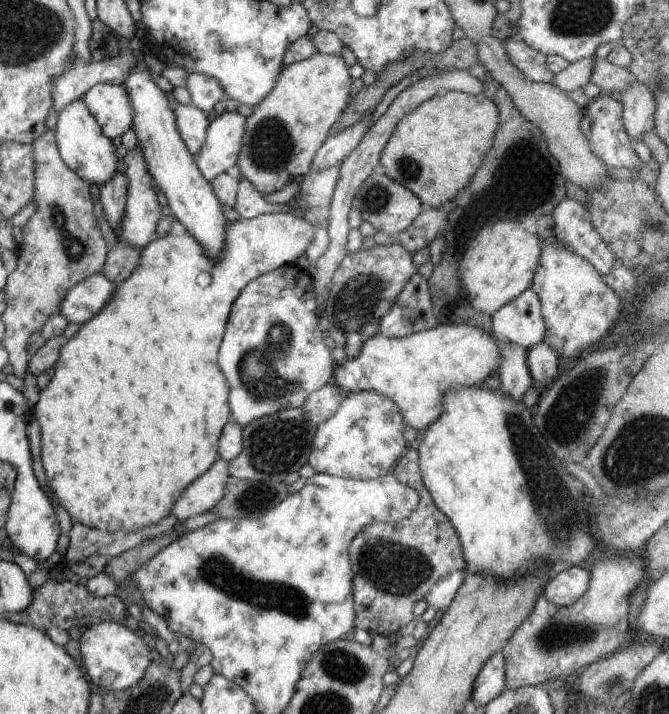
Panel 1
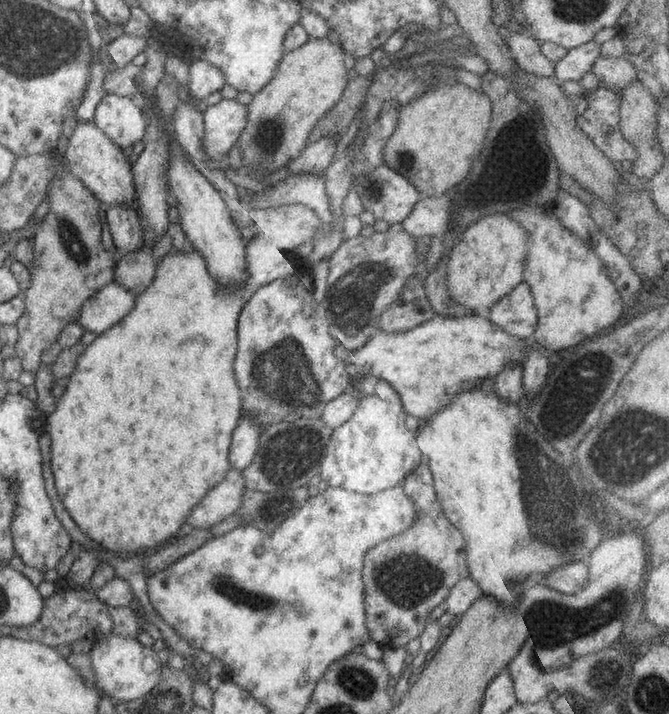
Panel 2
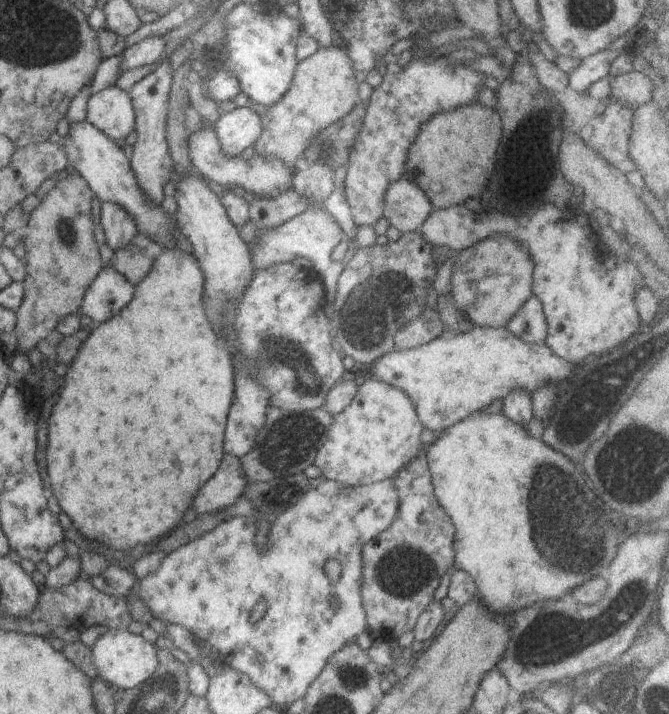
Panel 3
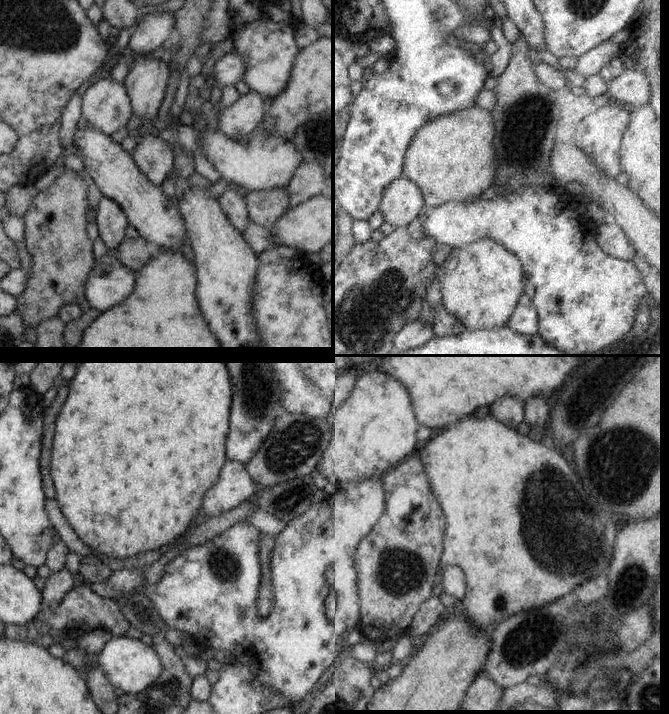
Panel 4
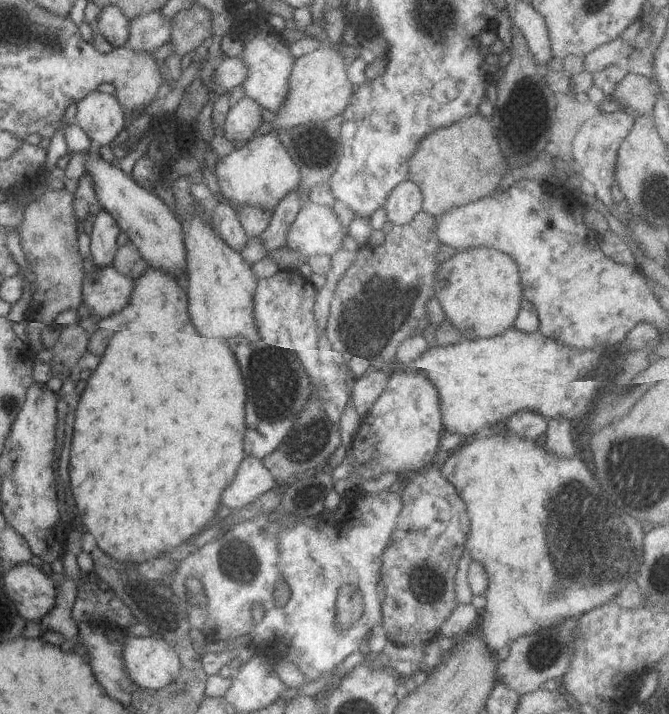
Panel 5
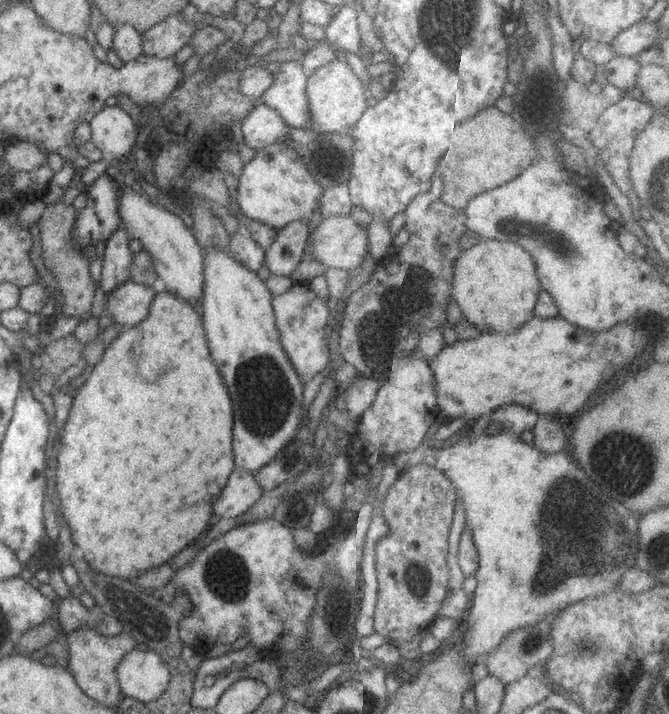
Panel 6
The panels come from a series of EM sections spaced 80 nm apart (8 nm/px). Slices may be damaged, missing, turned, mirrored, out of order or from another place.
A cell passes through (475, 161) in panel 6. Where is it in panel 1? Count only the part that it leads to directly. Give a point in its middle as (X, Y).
(434, 151)

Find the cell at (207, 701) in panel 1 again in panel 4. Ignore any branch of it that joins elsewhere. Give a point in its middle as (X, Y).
(237, 695)

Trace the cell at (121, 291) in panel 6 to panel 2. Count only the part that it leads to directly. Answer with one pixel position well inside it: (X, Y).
(110, 305)

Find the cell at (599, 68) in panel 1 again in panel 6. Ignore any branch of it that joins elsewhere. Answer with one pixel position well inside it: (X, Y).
(656, 88)

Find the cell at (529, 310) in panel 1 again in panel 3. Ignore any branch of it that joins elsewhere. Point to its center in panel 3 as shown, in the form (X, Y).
(529, 324)

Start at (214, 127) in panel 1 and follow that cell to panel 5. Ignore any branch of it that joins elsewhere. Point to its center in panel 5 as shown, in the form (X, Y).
(245, 115)

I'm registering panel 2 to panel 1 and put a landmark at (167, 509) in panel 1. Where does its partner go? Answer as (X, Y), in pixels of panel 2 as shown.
(175, 520)

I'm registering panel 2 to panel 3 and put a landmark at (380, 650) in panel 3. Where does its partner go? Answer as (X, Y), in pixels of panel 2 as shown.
(388, 661)

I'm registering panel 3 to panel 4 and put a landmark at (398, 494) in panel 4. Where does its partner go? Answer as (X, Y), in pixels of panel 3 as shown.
(407, 498)

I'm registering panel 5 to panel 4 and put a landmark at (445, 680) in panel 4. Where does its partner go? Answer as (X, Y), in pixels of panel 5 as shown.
(467, 685)

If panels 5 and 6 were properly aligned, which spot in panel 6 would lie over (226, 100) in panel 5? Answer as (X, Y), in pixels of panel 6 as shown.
(238, 113)

